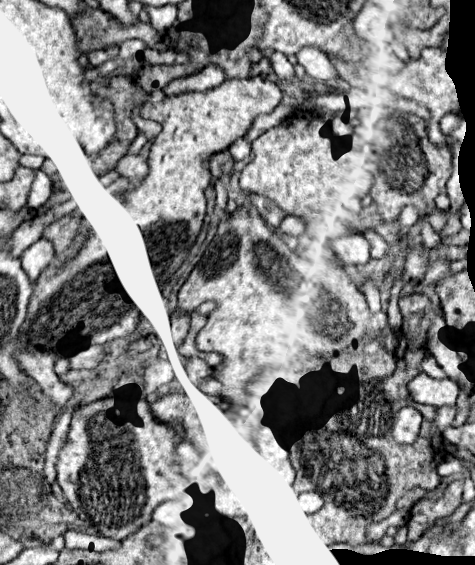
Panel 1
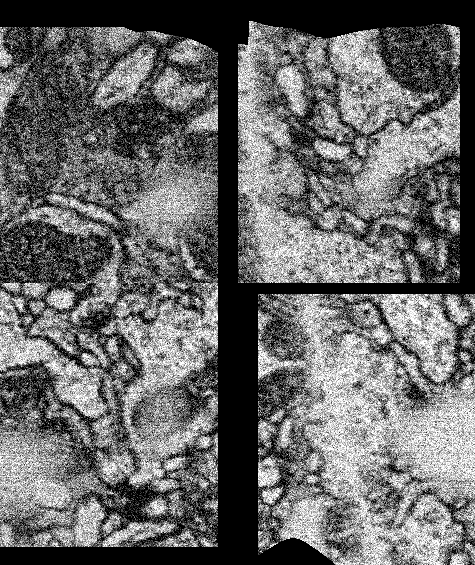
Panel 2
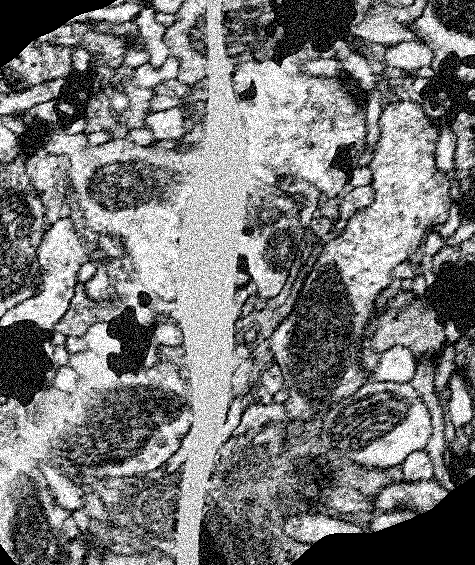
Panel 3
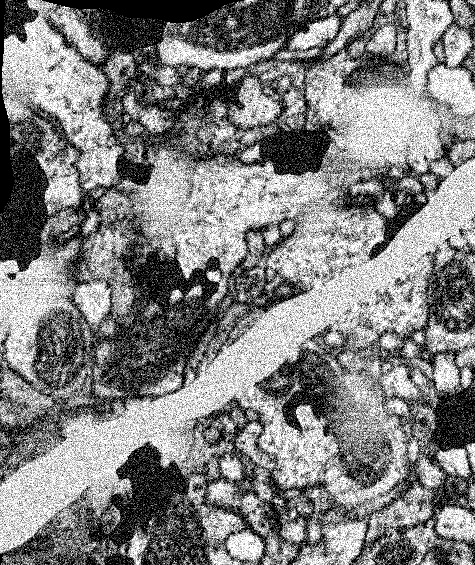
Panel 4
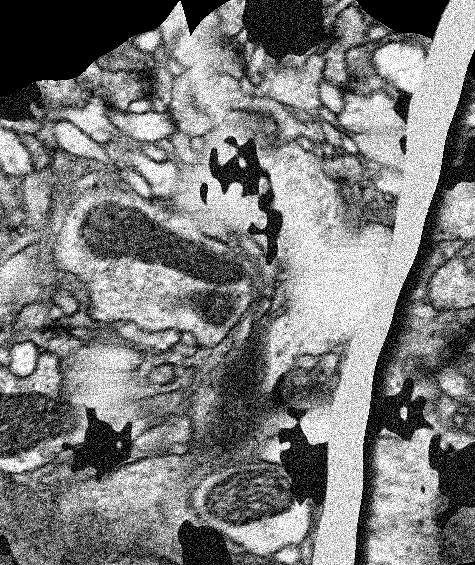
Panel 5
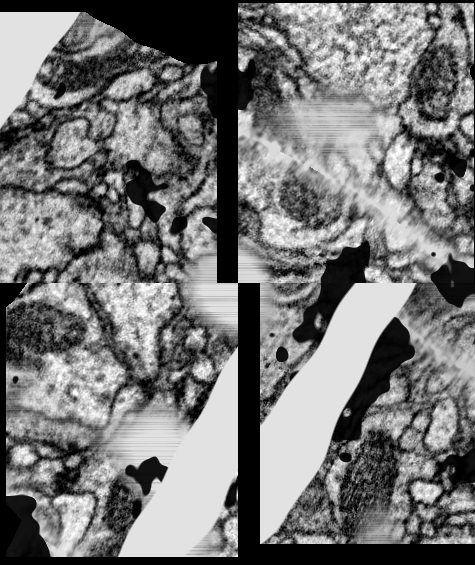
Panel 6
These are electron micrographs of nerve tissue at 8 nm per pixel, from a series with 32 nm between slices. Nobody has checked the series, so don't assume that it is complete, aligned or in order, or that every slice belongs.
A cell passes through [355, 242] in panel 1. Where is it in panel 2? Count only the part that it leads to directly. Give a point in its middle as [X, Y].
[265, 474]

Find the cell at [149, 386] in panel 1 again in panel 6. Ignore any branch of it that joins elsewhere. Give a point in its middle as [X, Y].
[444, 433]

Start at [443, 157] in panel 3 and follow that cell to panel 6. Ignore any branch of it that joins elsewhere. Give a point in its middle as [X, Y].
[72, 186]

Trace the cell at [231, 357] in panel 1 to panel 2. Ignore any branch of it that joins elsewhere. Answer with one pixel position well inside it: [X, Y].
[193, 363]

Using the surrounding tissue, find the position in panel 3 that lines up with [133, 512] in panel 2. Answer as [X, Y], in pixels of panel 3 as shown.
[33, 119]

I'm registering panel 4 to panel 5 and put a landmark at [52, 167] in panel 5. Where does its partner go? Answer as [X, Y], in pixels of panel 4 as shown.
[431, 488]

